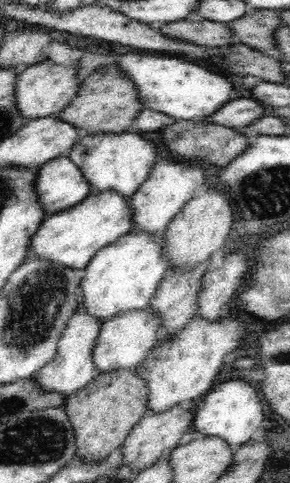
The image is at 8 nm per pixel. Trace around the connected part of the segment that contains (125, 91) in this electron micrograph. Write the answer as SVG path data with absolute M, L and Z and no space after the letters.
M114 63L99 66L85 78L83 84L80 84L77 96L72 98L67 108L64 108L57 115L59 120L72 124L78 130L84 130L85 135L99 132L123 132L123 129L129 128L129 126L135 128L137 132L155 132L164 129L176 121L172 116L167 116L162 112L155 112L148 108L143 109L142 97L139 96L132 80L129 80L124 75L124 72Z

